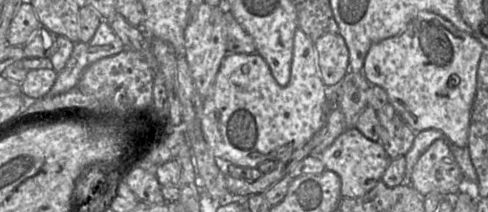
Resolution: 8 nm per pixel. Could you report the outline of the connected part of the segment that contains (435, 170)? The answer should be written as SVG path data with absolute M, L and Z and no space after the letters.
M438 139L420 156L411 178L412 186L420 195L441 194L455 196L463 180L462 171L446 140Z

